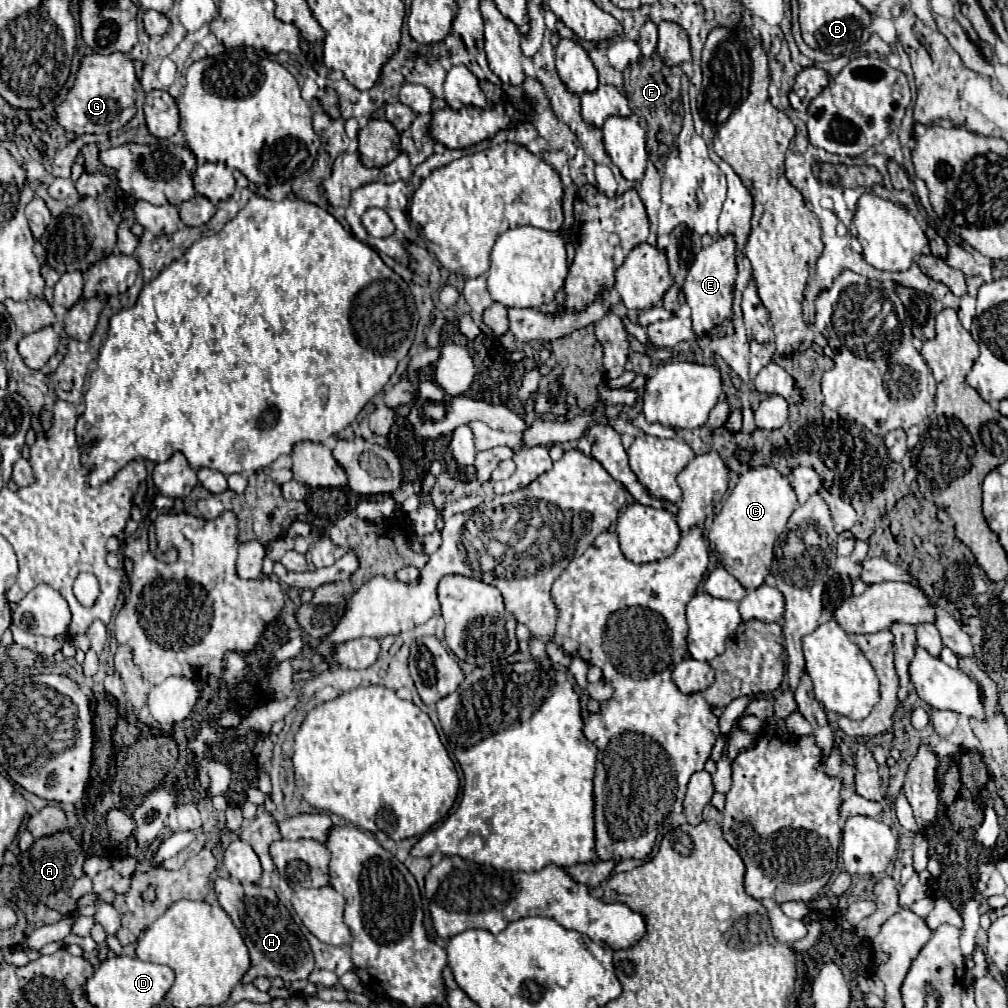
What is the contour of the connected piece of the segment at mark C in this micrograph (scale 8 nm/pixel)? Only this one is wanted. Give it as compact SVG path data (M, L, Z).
M761 467L749 469L739 475L735 489L729 493L721 511L715 515L713 527L707 537L715 545L717 561L747 591L757 589L771 571L773 545L797 505L797 495L793 493L789 479L773 467Z

